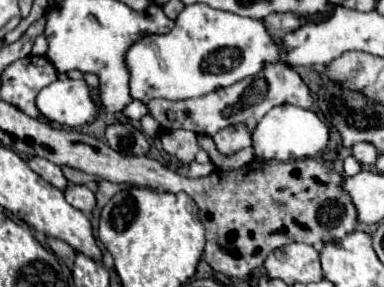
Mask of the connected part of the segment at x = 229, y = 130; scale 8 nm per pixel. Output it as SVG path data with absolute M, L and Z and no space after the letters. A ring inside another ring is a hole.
M225 127L213 135L213 141L217 151L225 157L251 147L251 135L245 131L245 127Z

